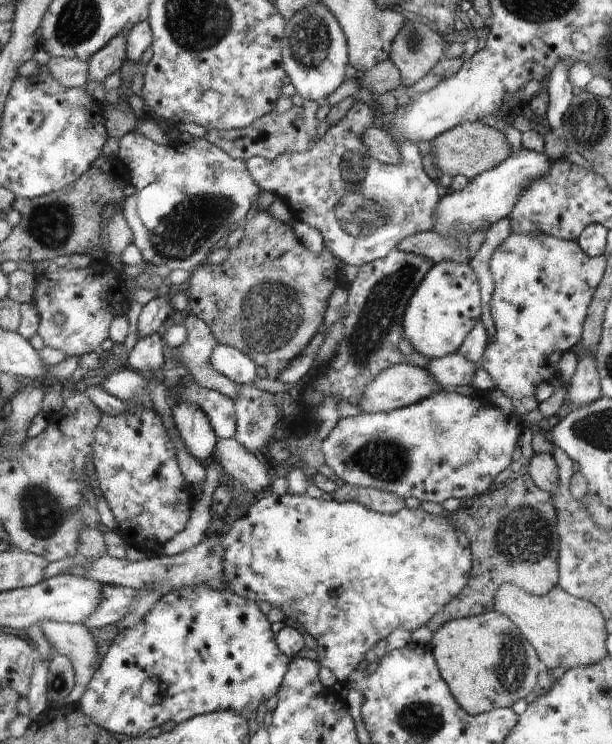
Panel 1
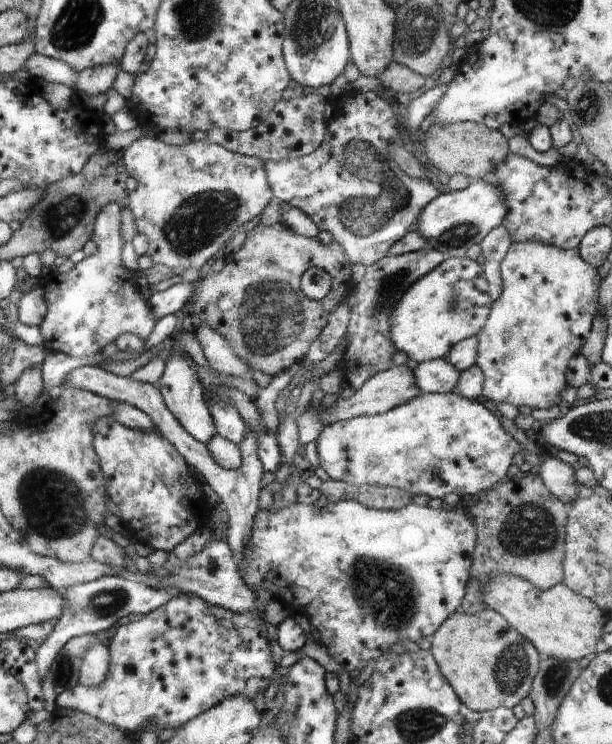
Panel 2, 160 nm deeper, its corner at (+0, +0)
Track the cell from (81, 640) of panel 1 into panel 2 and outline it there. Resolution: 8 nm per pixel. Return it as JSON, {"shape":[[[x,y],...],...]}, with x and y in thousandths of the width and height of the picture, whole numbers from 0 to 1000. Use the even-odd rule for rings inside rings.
{"shape":[[[154,866],[139,876],[129,903],[129,919],[142,923],[163,922],[175,910],[181,879],[168,866]]]}

